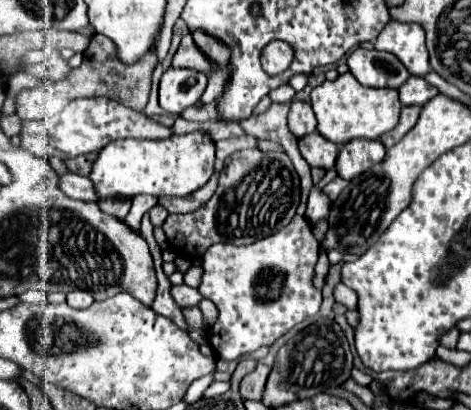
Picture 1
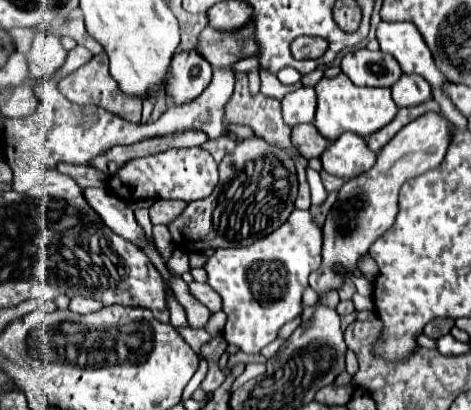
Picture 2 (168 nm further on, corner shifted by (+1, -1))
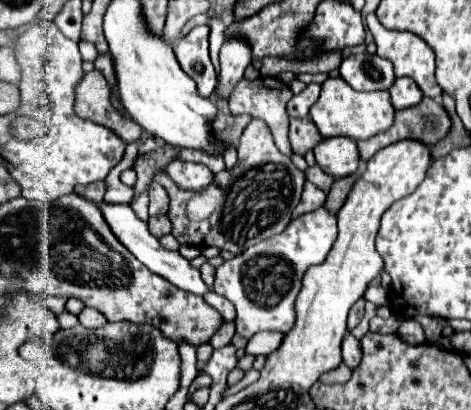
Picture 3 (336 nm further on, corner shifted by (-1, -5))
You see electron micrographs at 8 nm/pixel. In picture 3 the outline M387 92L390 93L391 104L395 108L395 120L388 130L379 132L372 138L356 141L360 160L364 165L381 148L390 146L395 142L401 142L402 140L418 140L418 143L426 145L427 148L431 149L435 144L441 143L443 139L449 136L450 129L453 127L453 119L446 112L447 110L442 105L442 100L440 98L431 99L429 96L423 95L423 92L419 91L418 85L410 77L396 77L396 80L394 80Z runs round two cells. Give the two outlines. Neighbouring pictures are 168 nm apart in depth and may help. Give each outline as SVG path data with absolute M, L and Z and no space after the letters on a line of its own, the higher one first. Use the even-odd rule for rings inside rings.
M396 77L387 92L390 93L391 104L395 110L410 108L423 97L423 92L419 91L418 85L410 77Z
M423 95L422 100L419 100L418 104L410 108L395 110L394 123L388 130L379 132L372 138L356 141L362 164L366 165L381 148L390 146L395 142L401 142L402 140L418 140L418 143L426 145L429 149L433 148L435 144L441 143L443 139L449 136L450 129L453 127L453 119L442 104L440 98L431 99L429 96Z

